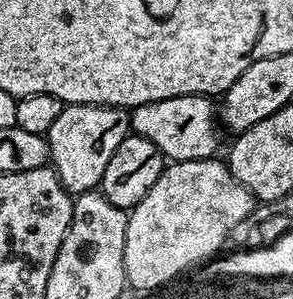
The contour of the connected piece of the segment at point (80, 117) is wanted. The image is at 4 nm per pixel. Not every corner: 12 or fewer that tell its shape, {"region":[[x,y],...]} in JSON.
{"region":[[63,105],[44,135],[71,196],[95,189],[129,133],[117,106]]}

